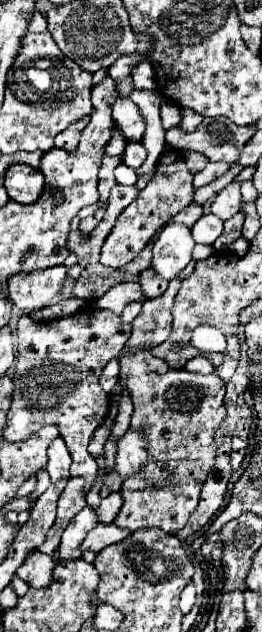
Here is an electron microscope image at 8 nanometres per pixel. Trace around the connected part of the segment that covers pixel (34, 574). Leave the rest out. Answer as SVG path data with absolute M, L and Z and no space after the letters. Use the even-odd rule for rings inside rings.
M30 552L16 574L32 588L48 588L54 580L56 564L58 562L54 562L52 556L46 556L40 552Z

